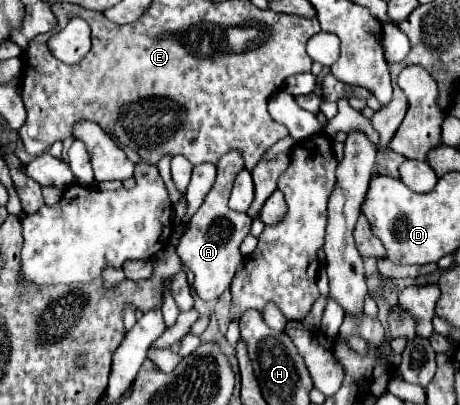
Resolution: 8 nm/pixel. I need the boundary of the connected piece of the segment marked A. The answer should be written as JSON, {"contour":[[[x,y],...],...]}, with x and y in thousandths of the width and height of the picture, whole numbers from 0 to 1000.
{"contour":[[[520,375],[489,380],[472,405],[472,444],[454,479],[446,484],[437,514],[415,533],[407,568],[385,598],[385,627],[393,647],[420,672],[420,711],[441,741],[472,741],[498,706],[515,672],[515,657],[524,652],[528,632],[520,622],[524,593],[541,578],[546,538],[528,523],[507,523],[493,509],[502,454],[515,435],[515,425],[528,420],[528,390]]]}

